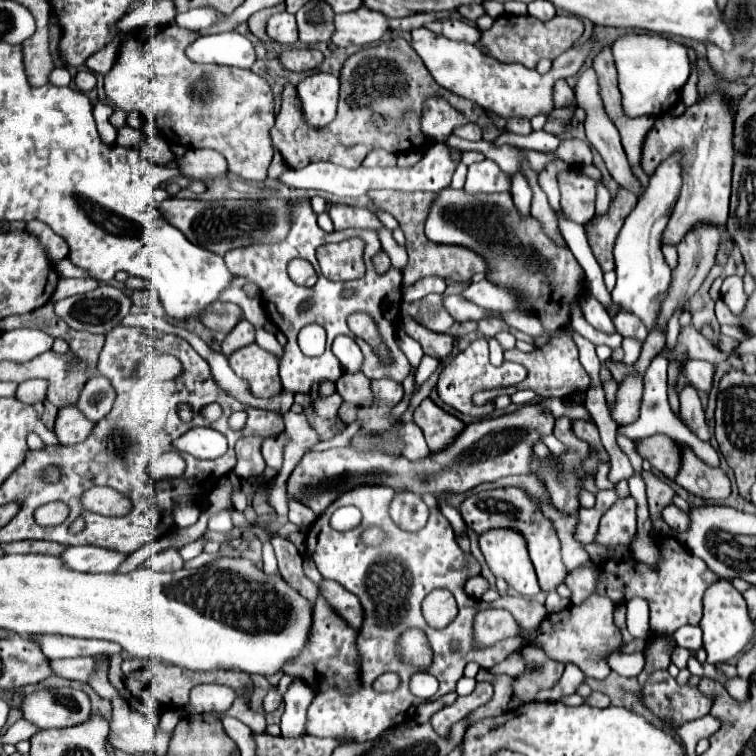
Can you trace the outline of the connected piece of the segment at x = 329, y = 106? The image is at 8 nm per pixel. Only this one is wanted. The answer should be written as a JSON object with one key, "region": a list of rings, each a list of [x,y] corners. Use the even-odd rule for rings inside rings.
{"region":[[[317,72],[307,76],[299,86],[297,94],[303,106],[303,118],[307,126],[325,128],[337,116],[339,80],[333,74]]]}

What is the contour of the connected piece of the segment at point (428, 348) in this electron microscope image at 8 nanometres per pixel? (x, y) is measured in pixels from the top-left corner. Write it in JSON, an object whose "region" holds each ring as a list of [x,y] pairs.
{"region":[[[403,316],[401,318],[401,328],[421,344],[423,352],[437,358],[437,360],[443,360],[449,352],[451,352],[451,346],[453,346],[453,336],[447,336],[447,334],[435,334],[423,326],[419,326],[415,320],[411,320],[409,316]]]}

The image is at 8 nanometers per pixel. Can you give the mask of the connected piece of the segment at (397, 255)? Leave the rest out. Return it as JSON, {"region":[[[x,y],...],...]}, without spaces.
{"region":[[[387,228],[379,230],[379,240],[381,240],[385,252],[391,256],[393,268],[395,268],[395,270],[403,270],[405,264],[407,264],[407,252],[405,252],[405,248],[401,248],[401,246],[393,240],[393,236],[391,236],[391,232],[389,232]]]}

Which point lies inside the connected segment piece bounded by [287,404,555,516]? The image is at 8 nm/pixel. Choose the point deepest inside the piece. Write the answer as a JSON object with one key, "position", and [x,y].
{"position":[487,450]}

